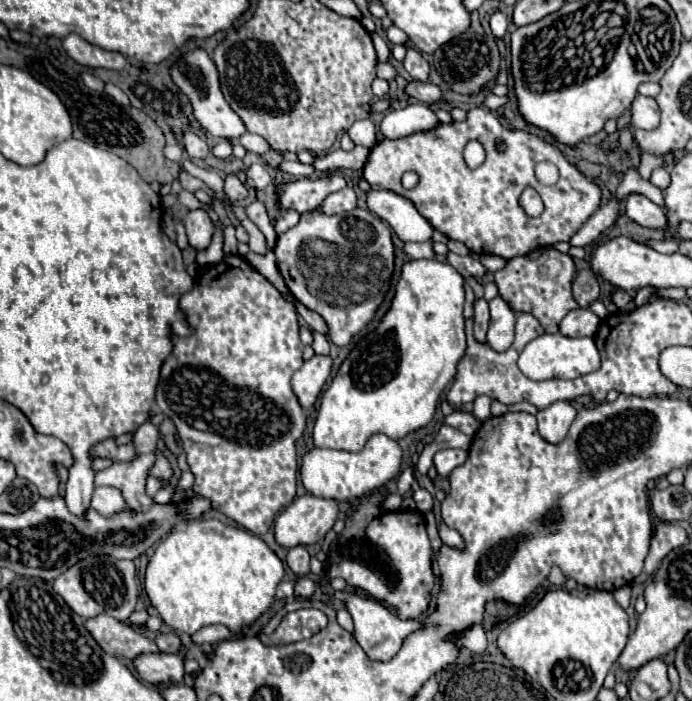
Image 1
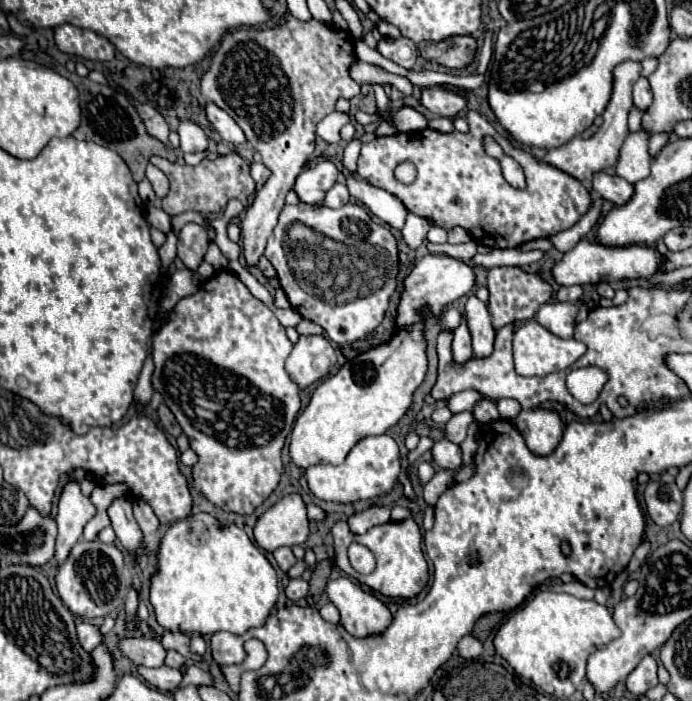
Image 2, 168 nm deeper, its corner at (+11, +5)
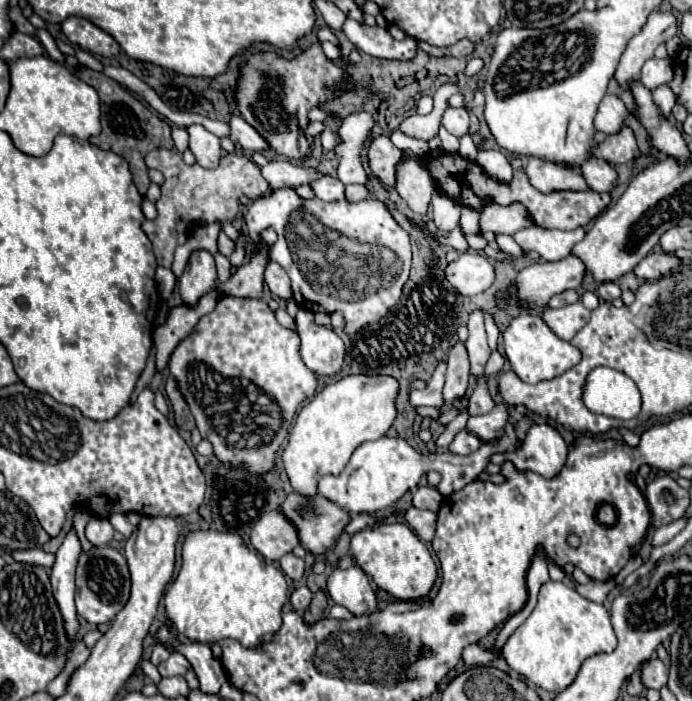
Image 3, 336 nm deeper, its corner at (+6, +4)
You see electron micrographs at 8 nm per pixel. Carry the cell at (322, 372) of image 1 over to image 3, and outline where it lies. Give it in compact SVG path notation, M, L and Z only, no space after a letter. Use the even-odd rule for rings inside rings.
M298 309L298 335L302 339L302 359L318 375L336 375L344 363L344 341L330 329L314 323L314 313Z

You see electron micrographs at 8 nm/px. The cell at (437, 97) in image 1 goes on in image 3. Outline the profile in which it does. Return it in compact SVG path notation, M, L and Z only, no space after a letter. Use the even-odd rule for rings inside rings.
M458 107L458 109L446 109L444 111L444 117L442 117L442 125L448 133L456 135L456 137L462 137L462 135L468 135L468 129L470 129L470 121L468 121L468 113L464 107Z

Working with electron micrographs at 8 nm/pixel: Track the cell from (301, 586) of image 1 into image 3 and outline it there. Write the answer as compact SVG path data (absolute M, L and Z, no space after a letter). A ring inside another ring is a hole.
M298 587L298 589L292 593L290 601L292 601L292 607L294 607L296 611L306 611L306 609L310 607L310 601L312 601L312 591L310 591L308 587Z

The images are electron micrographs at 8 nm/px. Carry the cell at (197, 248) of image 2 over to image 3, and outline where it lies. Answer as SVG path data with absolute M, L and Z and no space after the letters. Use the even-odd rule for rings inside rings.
M208 251L192 253L184 275L180 277L180 297L188 307L196 307L198 299L218 287L214 257Z

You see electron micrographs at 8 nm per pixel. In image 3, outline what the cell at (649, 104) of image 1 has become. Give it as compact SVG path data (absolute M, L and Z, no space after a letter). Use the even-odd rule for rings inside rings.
M648 59L642 67L642 83L648 87L648 89L656 89L658 85L664 85L664 83L670 83L672 77L674 77L674 63L672 59Z

